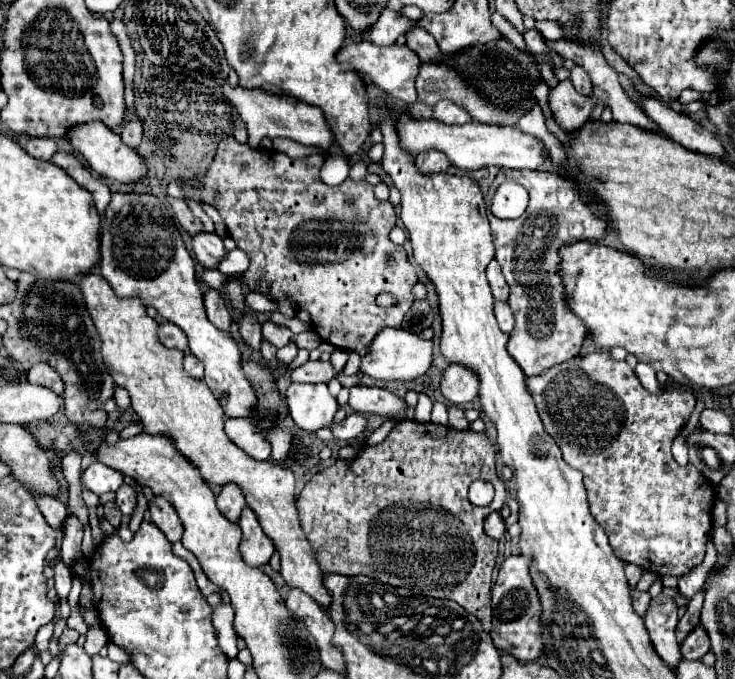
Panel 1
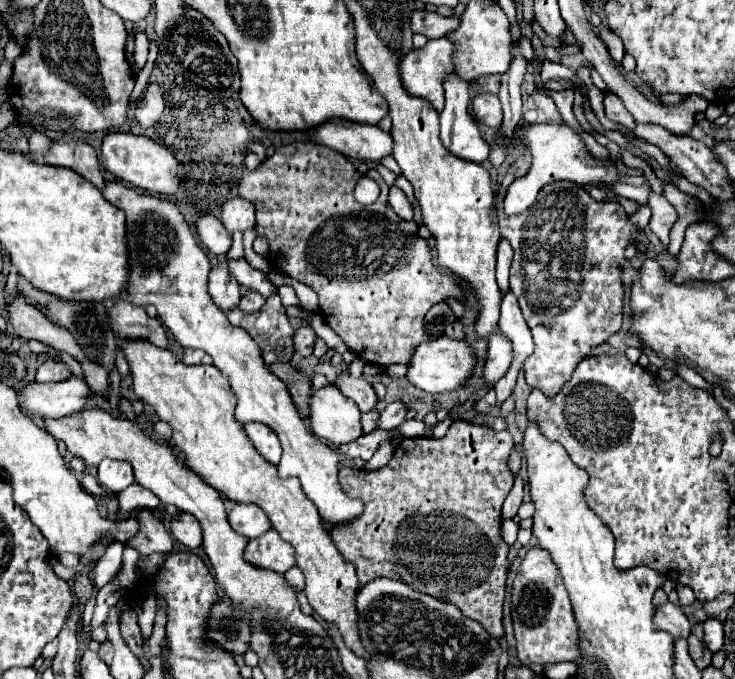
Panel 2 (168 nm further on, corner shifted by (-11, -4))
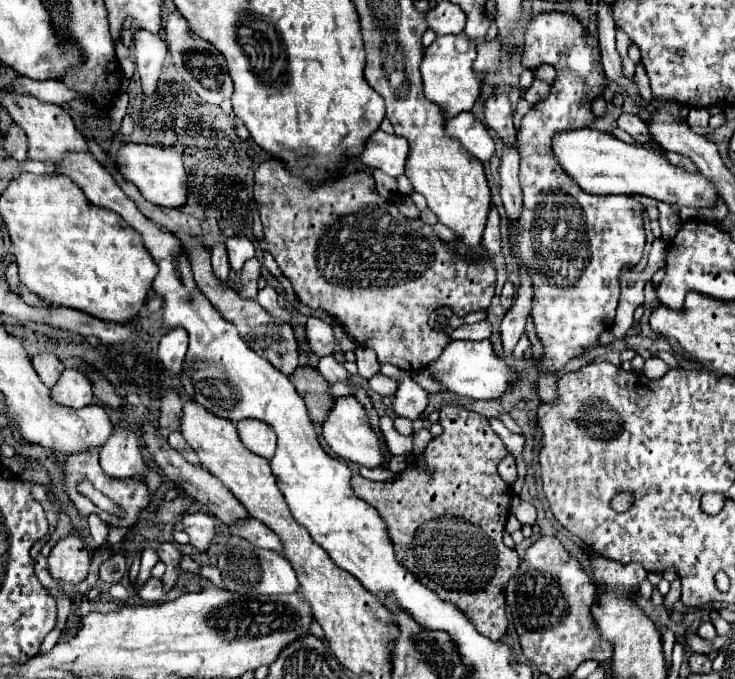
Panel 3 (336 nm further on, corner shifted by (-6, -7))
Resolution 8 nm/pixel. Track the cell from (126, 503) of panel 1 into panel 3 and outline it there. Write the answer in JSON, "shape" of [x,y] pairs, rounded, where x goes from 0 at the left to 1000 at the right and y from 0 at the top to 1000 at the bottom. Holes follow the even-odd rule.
{"shape":[[[218,800],[215,817],[226,832],[226,844],[220,850],[220,859],[226,865],[237,865],[242,859],[242,850],[245,850],[245,811],[234,800]]]}

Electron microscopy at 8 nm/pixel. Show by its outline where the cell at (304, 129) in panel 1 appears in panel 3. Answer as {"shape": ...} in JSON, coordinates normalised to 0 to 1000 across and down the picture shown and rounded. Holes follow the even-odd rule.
{"shape":[[[514,190],[498,211],[490,237],[506,249],[520,249],[525,258],[541,264],[552,252],[555,222],[558,214],[552,211],[552,205],[541,199],[528,199]]]}

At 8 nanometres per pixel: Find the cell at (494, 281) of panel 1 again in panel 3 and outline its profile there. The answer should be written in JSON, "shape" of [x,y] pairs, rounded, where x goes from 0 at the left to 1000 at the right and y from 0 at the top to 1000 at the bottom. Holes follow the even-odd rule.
{"shape":[[[669,302],[667,314],[664,314],[664,323],[661,323],[661,337],[659,337],[659,346],[656,346],[656,361],[659,361],[659,367],[667,376],[675,376],[678,370],[683,370],[680,358],[683,358],[683,349],[680,349],[680,320],[678,320],[675,305]]]}

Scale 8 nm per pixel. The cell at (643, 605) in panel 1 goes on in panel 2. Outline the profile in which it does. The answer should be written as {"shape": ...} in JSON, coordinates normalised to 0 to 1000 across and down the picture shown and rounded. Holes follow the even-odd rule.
{"shape":[[[899,890],[897,895],[891,895],[891,907],[888,907],[891,922],[897,922],[899,928],[910,931],[916,940],[935,940],[937,937],[937,910],[935,904],[916,890]]]}

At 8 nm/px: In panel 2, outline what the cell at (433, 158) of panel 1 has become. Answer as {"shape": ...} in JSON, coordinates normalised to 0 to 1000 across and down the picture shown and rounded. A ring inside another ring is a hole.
{"shape":[[[611,106],[608,109],[608,118],[603,121],[603,130],[605,130],[605,159],[600,165],[600,209],[603,215],[630,233],[630,236],[641,236],[641,239],[657,239],[663,236],[665,230],[665,212],[654,203],[652,197],[652,189],[644,177],[644,171],[638,168],[638,124],[633,118],[627,118],[619,106]]]}

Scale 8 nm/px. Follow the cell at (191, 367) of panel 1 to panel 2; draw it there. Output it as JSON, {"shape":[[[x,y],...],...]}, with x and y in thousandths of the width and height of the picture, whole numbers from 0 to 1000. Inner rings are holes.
{"shape":[[[252,515],[249,533],[252,536],[290,536],[287,524],[282,524],[279,518],[271,518],[271,515]]]}

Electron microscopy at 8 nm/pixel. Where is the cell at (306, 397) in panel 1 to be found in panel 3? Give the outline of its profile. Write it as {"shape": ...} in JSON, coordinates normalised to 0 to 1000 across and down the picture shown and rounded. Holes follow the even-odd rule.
{"shape":[[[482,585],[457,588],[457,594],[449,605],[449,617],[444,617],[444,623],[438,626],[438,641],[454,670],[460,670],[471,679],[479,679],[484,685],[512,691],[512,688],[520,688],[520,682],[525,676],[525,664],[528,664],[525,652],[512,641],[512,635],[506,632],[503,620],[501,620],[498,602]]]}

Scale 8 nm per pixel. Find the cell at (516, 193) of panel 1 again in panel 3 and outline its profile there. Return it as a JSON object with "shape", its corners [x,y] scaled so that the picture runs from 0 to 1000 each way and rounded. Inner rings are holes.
{"shape":[[[786,190],[770,193],[754,202],[754,228],[765,240],[767,252],[805,287],[879,287],[909,302],[933,302],[933,305],[963,305],[969,308],[977,284],[974,275],[952,255],[931,252],[928,246],[914,243],[903,228],[884,222],[873,214],[854,214],[838,205],[835,199],[819,196],[814,190]]]}

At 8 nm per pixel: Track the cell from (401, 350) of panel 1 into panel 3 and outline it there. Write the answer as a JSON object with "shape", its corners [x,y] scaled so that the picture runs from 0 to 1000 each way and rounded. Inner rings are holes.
{"shape":[[[667,499],[659,502],[615,502],[607,508],[596,532],[582,538],[582,549],[599,561],[612,579],[642,588],[678,588],[699,570],[705,549],[688,538],[669,514]]]}

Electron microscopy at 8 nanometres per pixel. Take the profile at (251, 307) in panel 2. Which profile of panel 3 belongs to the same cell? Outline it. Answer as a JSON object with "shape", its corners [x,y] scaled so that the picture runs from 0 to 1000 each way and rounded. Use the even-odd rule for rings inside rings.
{"shape":[[[343,378],[332,387],[329,399],[327,399],[327,426],[324,426],[324,434],[327,437],[335,437],[335,440],[348,440],[348,432],[351,432],[351,411],[354,411],[354,396],[356,396],[356,387]]]}

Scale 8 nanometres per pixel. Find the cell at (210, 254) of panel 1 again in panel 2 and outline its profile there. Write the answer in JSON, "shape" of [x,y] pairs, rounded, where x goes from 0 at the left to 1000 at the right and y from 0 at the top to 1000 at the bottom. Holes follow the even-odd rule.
{"shape":[[[322,380],[322,383],[309,383],[312,389],[312,401],[314,406],[336,427],[352,427],[361,439],[369,436],[369,430],[374,430],[374,421],[369,418],[369,412],[363,409],[361,401],[347,398],[333,380]]]}

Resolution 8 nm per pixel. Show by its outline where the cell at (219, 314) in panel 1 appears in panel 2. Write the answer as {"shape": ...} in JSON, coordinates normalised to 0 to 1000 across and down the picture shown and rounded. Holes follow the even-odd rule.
{"shape":[[[306,386],[298,392],[290,392],[284,404],[284,433],[290,445],[301,454],[301,459],[309,462],[312,457],[322,454],[328,442],[328,427],[325,427],[322,412],[312,406]]]}

